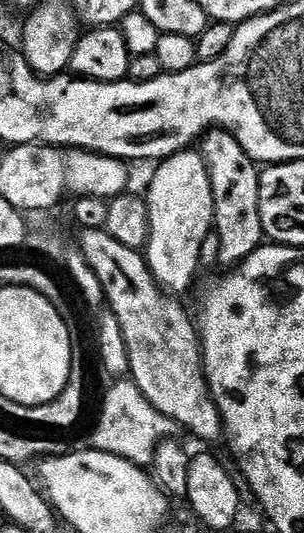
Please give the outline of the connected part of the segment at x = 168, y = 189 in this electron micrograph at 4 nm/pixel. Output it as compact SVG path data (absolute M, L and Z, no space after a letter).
M187 150L157 165L150 180L150 193L144 199L149 208L150 241L144 244L146 263L154 279L167 293L186 292L198 276L202 264L204 238L214 226L214 199L212 182L201 151Z

